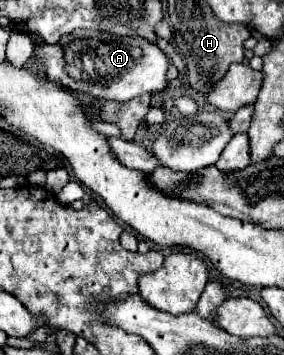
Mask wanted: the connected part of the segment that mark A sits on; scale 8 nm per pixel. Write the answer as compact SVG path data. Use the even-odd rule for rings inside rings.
M78 30L62 36L56 44L34 44L34 66L44 72L46 78L62 82L72 92L82 92L94 98L126 102L146 92L156 94L166 88L166 54L146 42L144 38L120 38L110 36L104 30Z

